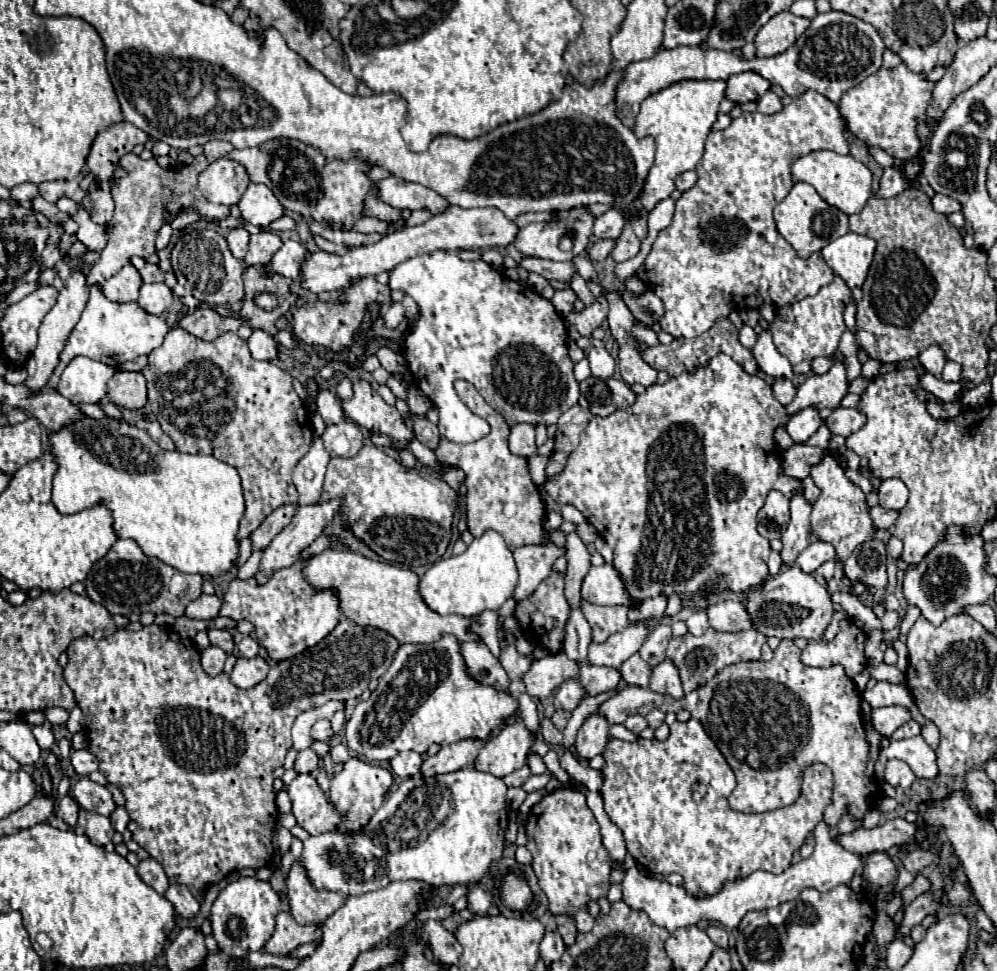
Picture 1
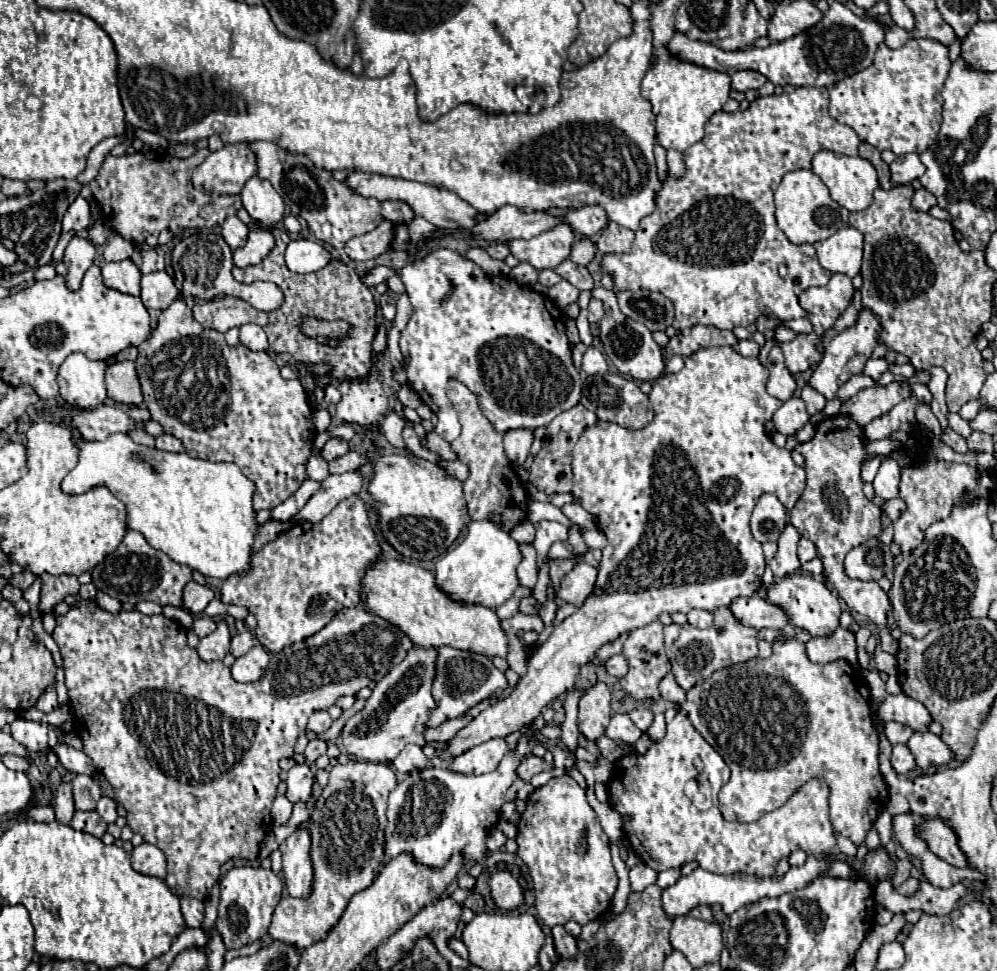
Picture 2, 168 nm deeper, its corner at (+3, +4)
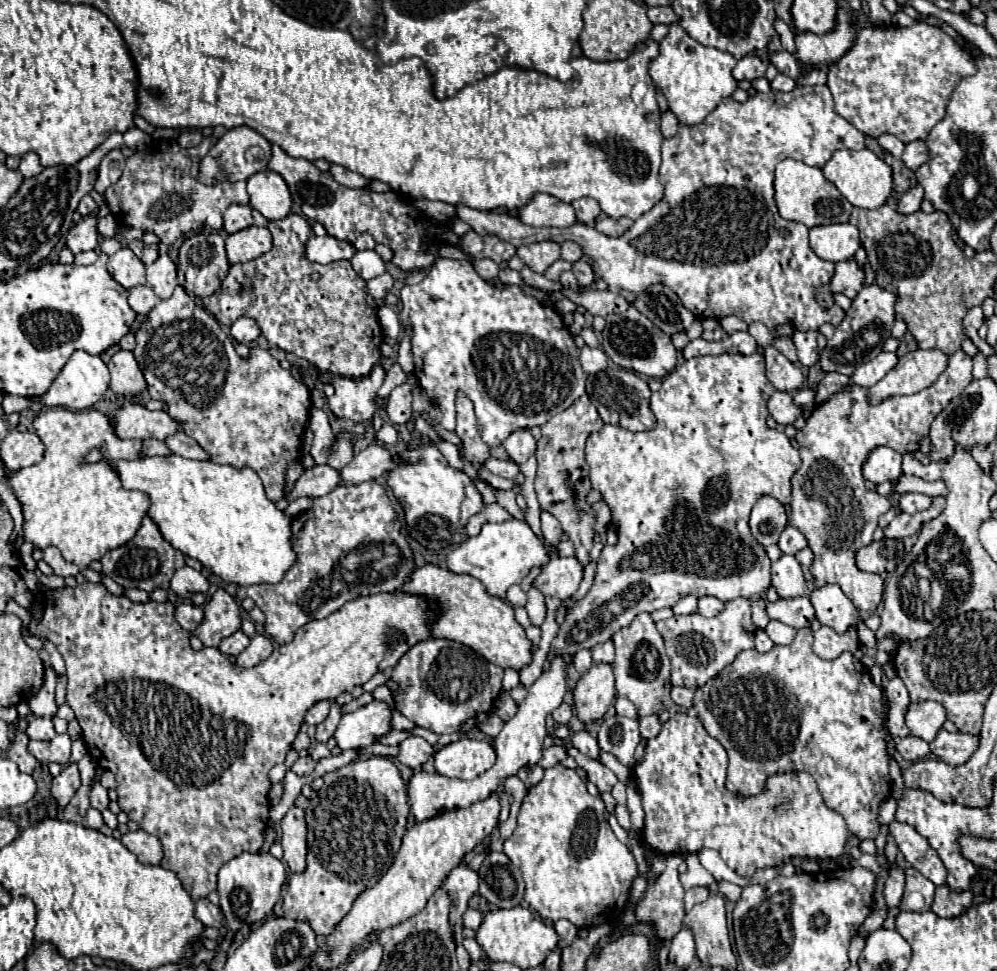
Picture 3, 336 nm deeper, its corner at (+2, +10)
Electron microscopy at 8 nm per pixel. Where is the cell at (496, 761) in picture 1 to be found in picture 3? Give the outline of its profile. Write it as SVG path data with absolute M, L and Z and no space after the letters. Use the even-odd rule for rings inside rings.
M457 740L433 754L433 768L437 774L459 780L473 780L495 762L495 750L487 742Z

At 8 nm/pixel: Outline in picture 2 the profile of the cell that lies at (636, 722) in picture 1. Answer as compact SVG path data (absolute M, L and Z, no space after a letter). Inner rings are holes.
M614 714L608 728L606 728L606 736L612 740L624 740L628 744L634 744L640 738L640 730L634 726L634 722L630 720L628 714Z

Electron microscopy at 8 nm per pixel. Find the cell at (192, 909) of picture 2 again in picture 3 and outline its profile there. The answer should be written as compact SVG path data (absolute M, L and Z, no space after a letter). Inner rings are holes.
M207 898L197 900L195 916L197 916L205 926L215 926L215 928L225 926L225 920L223 920L223 914L221 914L219 906L213 906Z

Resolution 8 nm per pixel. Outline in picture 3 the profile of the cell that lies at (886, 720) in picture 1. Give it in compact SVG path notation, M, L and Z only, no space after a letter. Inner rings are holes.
M927 700L911 704L905 720L913 736L923 738L925 742L933 742L937 732L943 728L943 722L947 720L947 714L939 702Z

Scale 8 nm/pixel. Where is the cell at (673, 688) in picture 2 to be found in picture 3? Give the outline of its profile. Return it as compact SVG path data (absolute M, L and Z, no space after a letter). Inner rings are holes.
M673 688L671 690L671 698L677 706L683 706L683 708L689 708L693 704L693 692L695 690L689 690L689 688Z

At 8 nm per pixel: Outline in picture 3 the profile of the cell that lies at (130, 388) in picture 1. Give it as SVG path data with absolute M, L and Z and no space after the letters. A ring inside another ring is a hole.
M119 350L117 354L111 356L107 366L109 366L109 372L111 372L109 388L115 394L135 396L135 394L141 394L143 390L147 390L147 382L143 378L141 368L137 366L133 352Z

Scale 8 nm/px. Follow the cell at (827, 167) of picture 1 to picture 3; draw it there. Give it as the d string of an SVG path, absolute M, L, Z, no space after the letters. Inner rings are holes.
M837 150L833 158L823 166L823 174L829 182L837 186L837 190L857 208L873 210L883 206L893 196L893 176L891 166L887 166L881 158L877 158L871 150Z

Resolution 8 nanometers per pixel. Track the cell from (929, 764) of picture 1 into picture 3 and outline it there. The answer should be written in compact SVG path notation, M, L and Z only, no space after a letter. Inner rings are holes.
M941 730L937 738L931 742L931 752L945 764L961 766L977 750L977 742L979 742L979 736L963 734L963 732L951 734L947 730Z

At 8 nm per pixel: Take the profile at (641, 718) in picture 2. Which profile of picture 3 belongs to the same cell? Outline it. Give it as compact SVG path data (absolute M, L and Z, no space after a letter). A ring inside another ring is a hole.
M617 698L615 700L615 710L617 710L619 716L627 716L627 718L635 718L637 716L635 706L627 698Z

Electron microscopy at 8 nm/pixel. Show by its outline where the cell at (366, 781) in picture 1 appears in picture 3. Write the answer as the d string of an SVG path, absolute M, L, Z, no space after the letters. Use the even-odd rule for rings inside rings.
M383 756L359 757L343 768L325 774L323 780L333 782L333 788L323 786L319 790L319 806L315 808L313 816L307 816L307 826L309 826L307 866L301 874L291 874L289 890L283 896L285 918L309 920L311 928L315 930L317 936L329 936L335 930L335 926L345 918L345 914L351 910L357 896L363 890L375 886L383 878L383 874L389 870L395 854L401 848L401 838L403 838L403 834L407 830L407 822L409 822L407 820L407 816L409 816L407 788L405 788L405 782L391 758ZM325 812L331 814L329 826L333 830L325 830Z

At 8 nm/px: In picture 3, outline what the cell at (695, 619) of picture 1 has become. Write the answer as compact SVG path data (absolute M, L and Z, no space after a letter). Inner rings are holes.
M705 596L705 598L699 598L699 608L697 612L703 614L703 616L717 616L721 610L723 610L723 602L719 598L713 598L713 596Z

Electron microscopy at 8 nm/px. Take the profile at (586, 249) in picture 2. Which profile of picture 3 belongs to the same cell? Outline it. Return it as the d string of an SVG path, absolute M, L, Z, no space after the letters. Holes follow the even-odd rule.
M563 242L561 244L561 258L567 262L577 262L583 256L583 250L575 242Z

